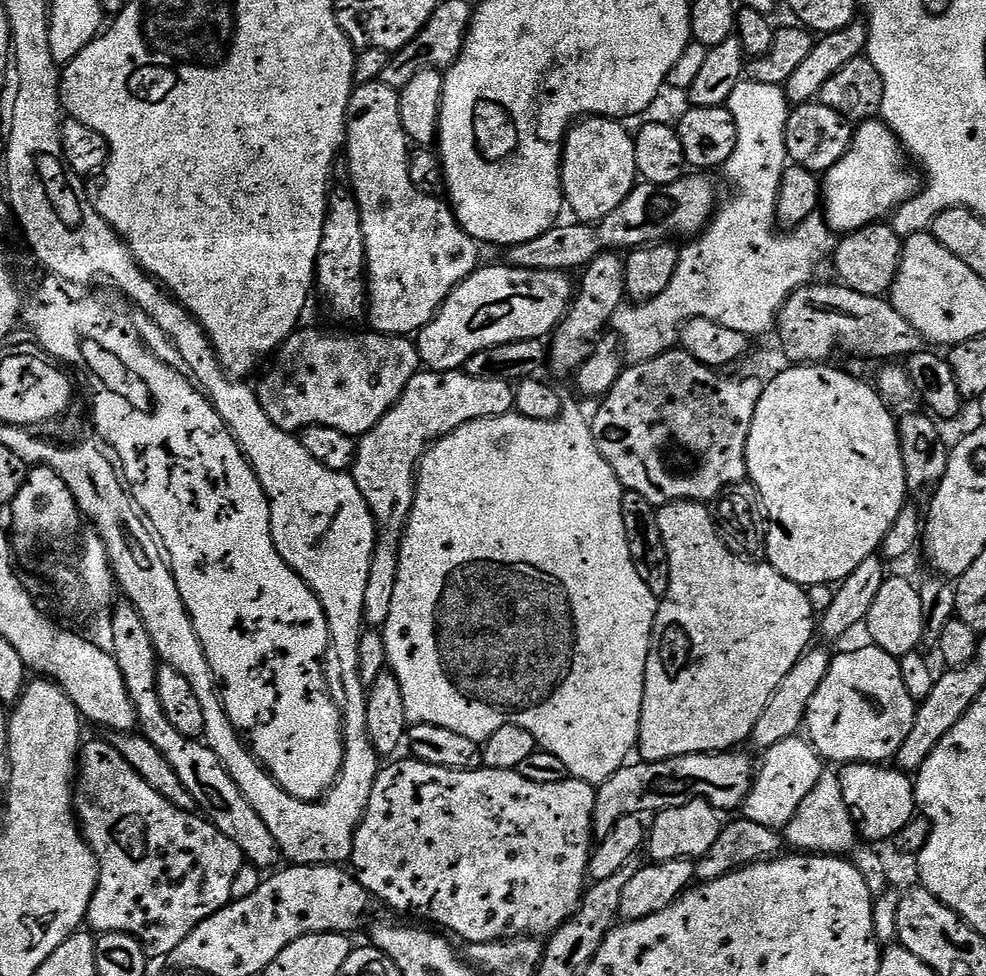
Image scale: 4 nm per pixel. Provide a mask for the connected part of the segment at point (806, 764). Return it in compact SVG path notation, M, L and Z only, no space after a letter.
M799 735L778 742L778 746L767 749L763 756L764 765L761 768L759 765L755 773L752 788L742 805L742 816L750 822L758 822L758 826L783 830L794 818L798 806L818 786L820 776L826 771L826 764L811 743Z

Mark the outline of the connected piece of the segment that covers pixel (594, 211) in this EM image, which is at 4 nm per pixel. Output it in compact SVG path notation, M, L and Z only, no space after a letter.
M584 118L573 123L562 141L560 181L564 184L564 199L577 221L599 222L622 202L638 184L634 162L633 133L623 128L616 118Z

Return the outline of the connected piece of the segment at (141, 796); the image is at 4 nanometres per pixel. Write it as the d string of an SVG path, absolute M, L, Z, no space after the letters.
M107 739L92 740L89 744L87 741L78 753L74 816L100 868L86 917L87 927L93 933L121 932L133 936L149 957L168 958L198 922L232 903L234 877L246 864L242 850L203 815L184 812L162 798Z

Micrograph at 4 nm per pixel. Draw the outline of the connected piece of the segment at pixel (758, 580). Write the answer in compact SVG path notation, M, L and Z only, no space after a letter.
M676 500L669 502L656 513L658 530L662 530L662 542L666 546L668 565L670 566L670 586L667 596L659 601L656 610L656 621L652 627L652 645L648 651L648 661L644 671L644 697L642 698L642 718L640 719L640 739L638 741L639 759L646 764L657 764L663 760L673 760L679 756L703 756L713 752L726 752L740 746L740 743L751 737L766 702L774 698L774 690L782 686L782 678L794 670L797 662L804 657L813 643L814 613L807 591L801 585L790 582L778 574L767 562L753 562L735 556L720 540L713 513L708 512L703 503L693 500Z

